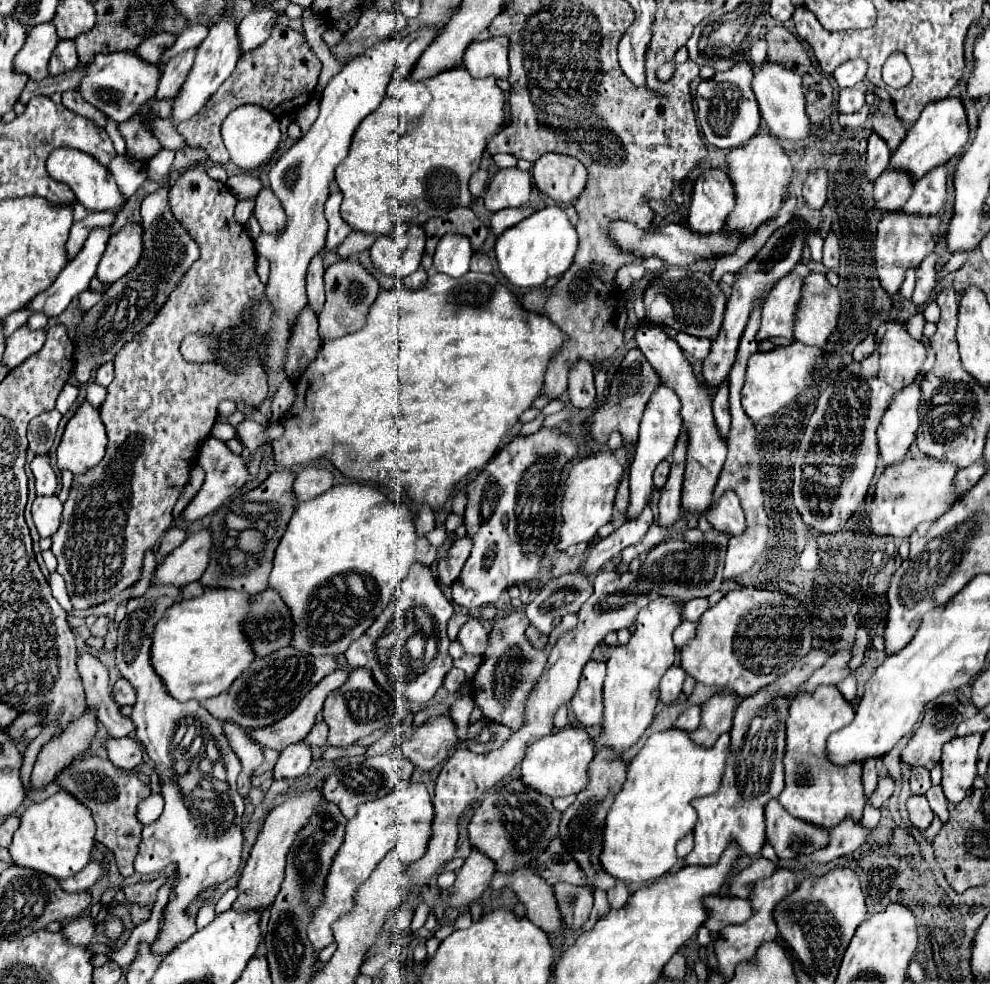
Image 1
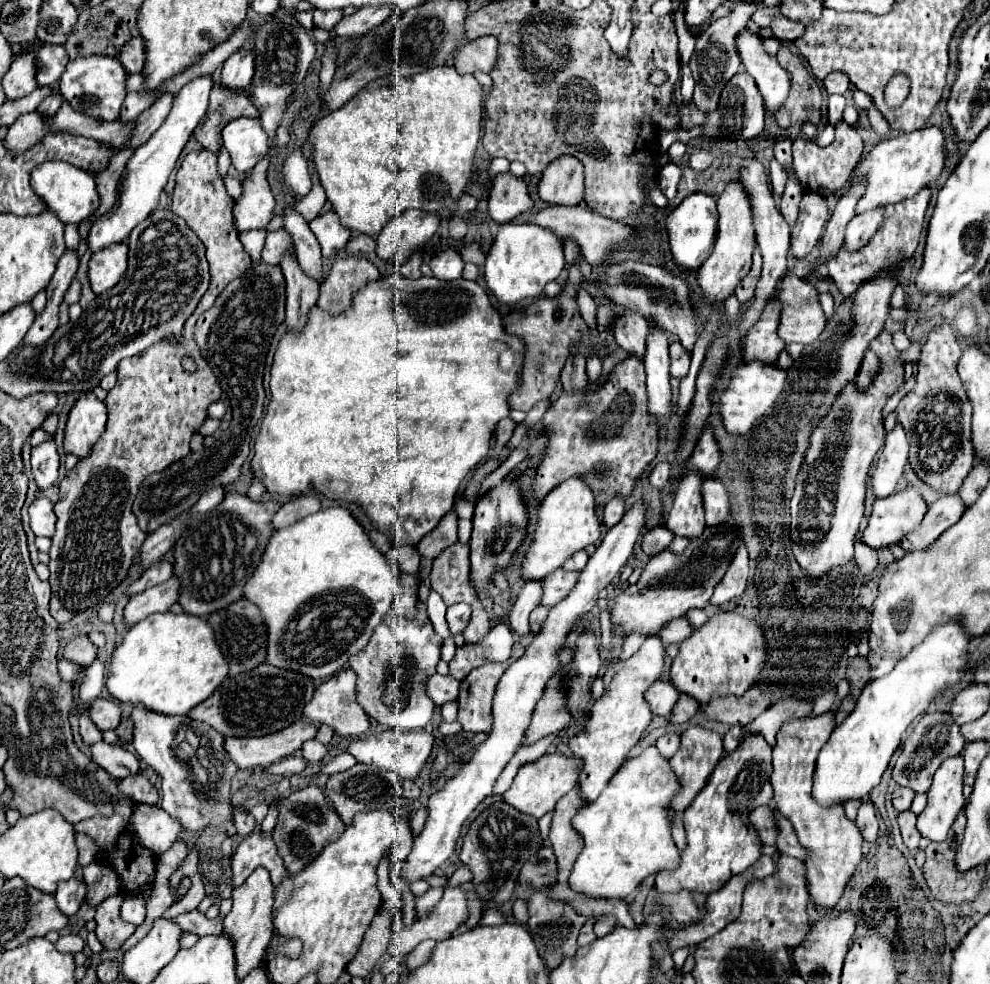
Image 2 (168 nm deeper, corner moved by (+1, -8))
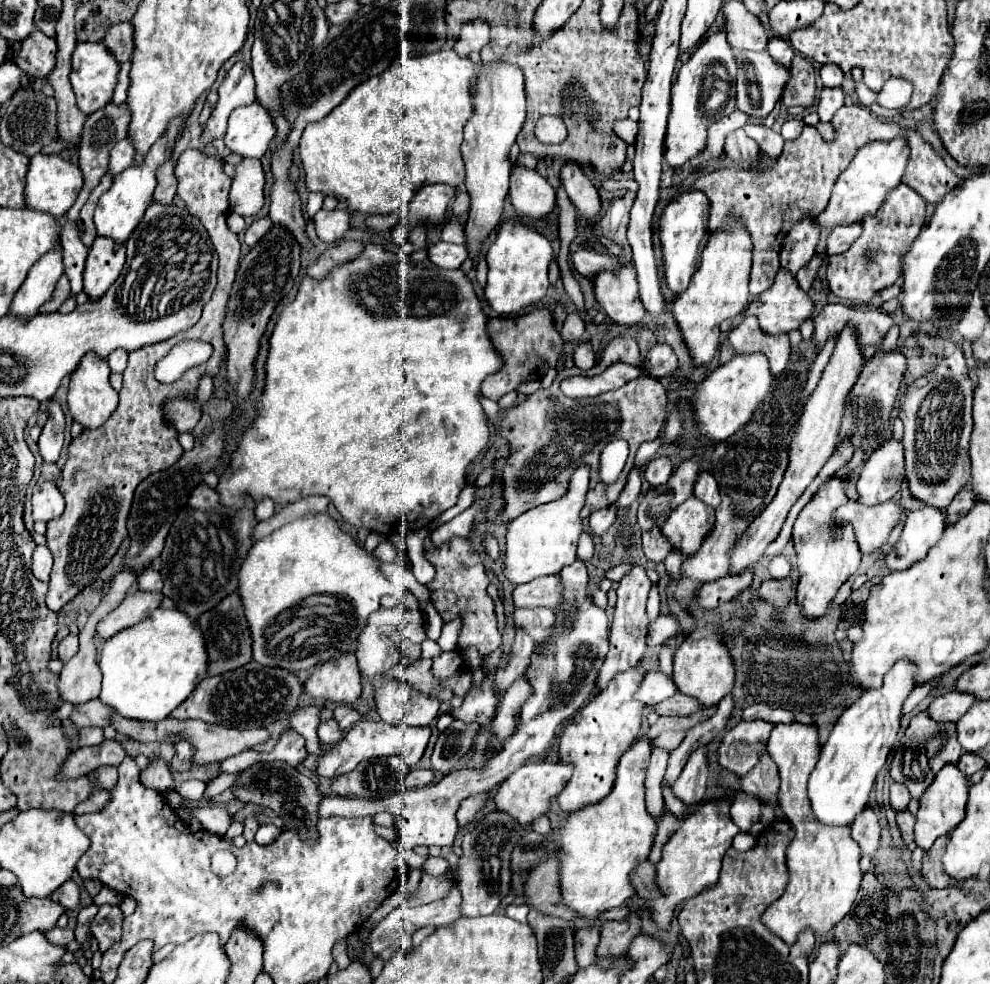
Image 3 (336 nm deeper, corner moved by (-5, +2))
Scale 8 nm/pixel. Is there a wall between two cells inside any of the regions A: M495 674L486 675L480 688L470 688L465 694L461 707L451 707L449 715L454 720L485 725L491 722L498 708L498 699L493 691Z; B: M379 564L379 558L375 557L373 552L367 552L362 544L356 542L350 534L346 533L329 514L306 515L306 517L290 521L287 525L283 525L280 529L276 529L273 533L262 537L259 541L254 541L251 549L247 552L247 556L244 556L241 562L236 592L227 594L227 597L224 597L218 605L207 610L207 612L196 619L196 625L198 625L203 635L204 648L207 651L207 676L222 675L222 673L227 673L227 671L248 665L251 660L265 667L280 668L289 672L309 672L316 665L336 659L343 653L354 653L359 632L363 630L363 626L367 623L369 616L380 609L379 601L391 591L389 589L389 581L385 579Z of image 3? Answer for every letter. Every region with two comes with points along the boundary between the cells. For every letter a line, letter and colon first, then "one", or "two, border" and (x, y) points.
A: one
B: two, border (237, 592), (251, 639), (252, 659)

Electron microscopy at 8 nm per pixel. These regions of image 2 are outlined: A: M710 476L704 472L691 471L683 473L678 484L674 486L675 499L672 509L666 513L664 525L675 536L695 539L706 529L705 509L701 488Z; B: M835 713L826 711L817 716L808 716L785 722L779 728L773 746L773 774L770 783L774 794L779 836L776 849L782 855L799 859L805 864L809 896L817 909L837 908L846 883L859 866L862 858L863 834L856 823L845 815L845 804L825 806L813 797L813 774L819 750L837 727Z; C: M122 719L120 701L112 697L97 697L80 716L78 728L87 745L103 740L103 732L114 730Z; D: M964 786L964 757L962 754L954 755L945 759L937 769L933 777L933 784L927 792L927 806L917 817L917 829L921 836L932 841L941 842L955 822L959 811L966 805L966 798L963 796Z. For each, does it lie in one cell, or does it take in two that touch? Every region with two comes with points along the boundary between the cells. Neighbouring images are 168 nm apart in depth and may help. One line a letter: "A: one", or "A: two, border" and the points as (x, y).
A: one
B: two, border (776, 811), (782, 814), (792, 825), (795, 837), (808, 852), (804, 863)
C: two, border (89, 707), (91, 718), (103, 731)
D: one

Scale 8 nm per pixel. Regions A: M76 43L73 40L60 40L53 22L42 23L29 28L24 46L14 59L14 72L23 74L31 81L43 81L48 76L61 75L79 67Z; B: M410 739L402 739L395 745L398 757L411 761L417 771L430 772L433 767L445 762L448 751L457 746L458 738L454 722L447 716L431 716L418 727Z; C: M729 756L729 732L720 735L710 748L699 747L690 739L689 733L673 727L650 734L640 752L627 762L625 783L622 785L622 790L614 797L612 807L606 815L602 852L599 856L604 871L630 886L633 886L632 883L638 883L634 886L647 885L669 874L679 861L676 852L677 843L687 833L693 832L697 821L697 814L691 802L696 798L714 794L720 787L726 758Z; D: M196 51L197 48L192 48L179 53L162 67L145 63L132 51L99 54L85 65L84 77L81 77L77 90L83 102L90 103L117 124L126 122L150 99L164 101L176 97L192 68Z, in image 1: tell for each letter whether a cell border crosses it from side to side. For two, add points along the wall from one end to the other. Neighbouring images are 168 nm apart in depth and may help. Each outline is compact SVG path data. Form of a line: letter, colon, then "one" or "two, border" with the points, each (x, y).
A: two, border (61, 40), (49, 57), (47, 64), (49, 75)
B: one
C: one
D: two, border (161, 67), (154, 94), (155, 99)

